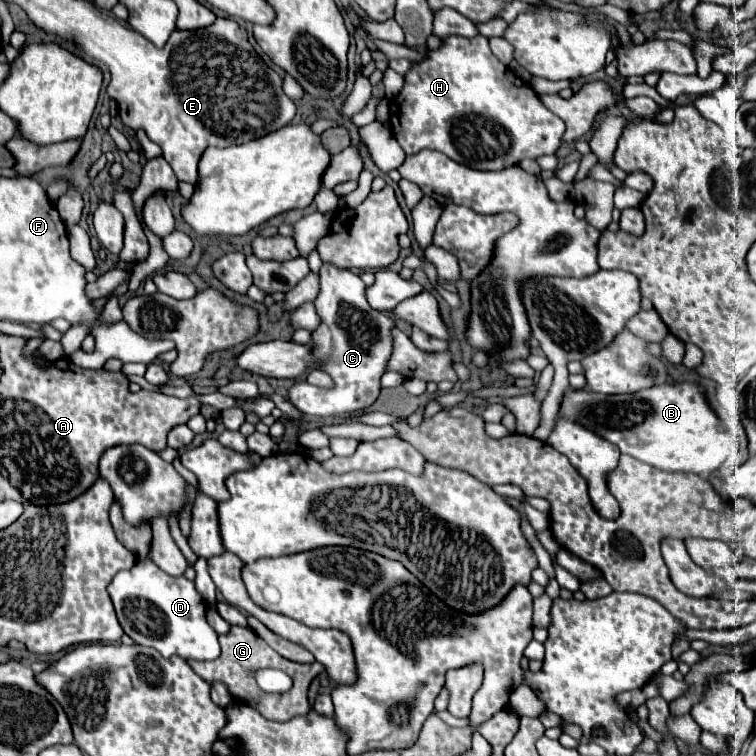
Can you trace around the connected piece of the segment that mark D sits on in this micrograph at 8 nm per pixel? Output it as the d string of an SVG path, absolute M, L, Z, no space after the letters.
M151 559L137 563L127 571L119 571L107 587L115 605L123 631L137 643L157 649L163 657L179 655L183 659L211 661L219 657L219 641L215 629L207 623L207 605L195 583L185 577L171 577Z

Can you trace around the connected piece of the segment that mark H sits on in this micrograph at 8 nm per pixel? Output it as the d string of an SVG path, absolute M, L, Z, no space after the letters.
M449 35L443 41L441 47L429 49L425 59L411 65L405 73L401 93L391 99L391 129L405 155L433 149L471 169L501 171L509 165L517 165L521 159L553 155L561 147L565 123L545 109L527 82L491 53L487 37L477 35L467 39L461 35Z

